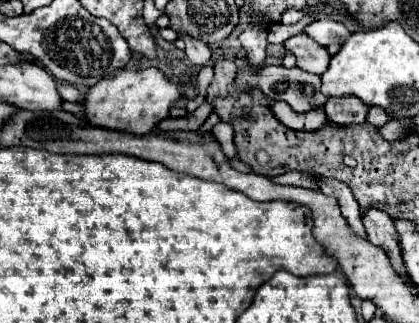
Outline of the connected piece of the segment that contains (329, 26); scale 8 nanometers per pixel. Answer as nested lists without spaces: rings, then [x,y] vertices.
[[[318,19],[318,21],[310,23],[310,25],[306,25],[304,33],[308,37],[312,37],[322,47],[328,47],[332,41],[344,43],[348,39],[348,35],[350,35],[350,31],[342,23],[332,21],[332,19]]]

